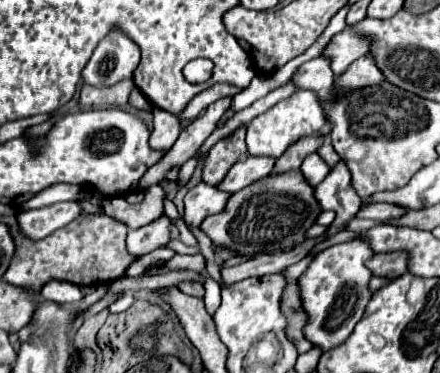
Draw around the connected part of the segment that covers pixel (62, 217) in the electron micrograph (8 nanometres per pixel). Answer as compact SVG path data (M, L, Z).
M57 202L45 208L37 210L25 210L17 214L17 222L21 232L29 240L41 240L61 226L67 226L71 220L79 216L79 204L77 202Z

